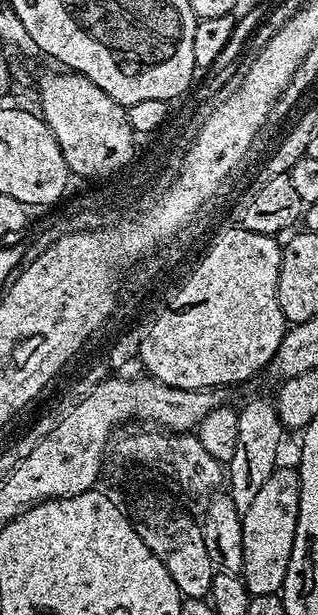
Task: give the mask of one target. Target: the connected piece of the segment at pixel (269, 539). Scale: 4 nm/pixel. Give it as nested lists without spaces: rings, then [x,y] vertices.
[[[285,465],[267,477],[263,489],[255,496],[255,502],[242,514],[243,569],[240,576],[245,580],[250,596],[276,595],[285,586],[287,565],[291,561],[291,549],[295,545],[295,529],[299,517],[299,489],[301,476]]]

